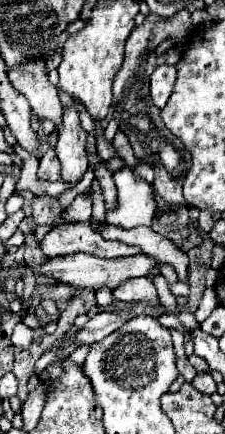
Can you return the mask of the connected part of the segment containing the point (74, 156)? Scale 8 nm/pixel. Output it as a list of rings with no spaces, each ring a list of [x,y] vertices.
[[[73,107],[65,109],[63,125],[57,129],[59,143],[55,147],[61,161],[61,181],[73,189],[85,175],[89,163],[85,153],[85,129],[79,123],[79,113]]]

